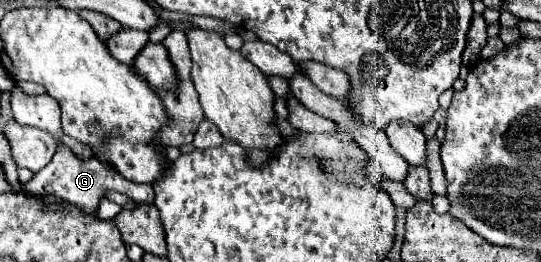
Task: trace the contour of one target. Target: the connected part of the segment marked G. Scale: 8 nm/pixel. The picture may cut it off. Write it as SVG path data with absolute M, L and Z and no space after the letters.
M60 145L52 163L48 163L42 171L38 171L34 175L32 181L24 183L24 189L28 193L34 193L34 195L56 195L68 203L74 203L76 207L80 207L84 213L94 213L102 195L112 189L122 194L127 195L130 199L135 201L141 201L142 203L154 202L154 191L152 191L152 185L140 185L140 183L134 183L125 179L114 167L110 167L110 163L104 163L104 161L98 161L98 159L88 159L88 161L82 161L78 159L66 145Z

